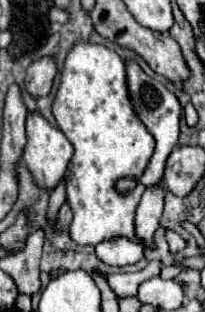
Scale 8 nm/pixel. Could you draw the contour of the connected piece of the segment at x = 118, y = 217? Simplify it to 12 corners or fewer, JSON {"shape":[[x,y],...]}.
{"shape":[[77,43],[53,101],[75,147],[71,239],[135,235],[155,139],[123,59]]}

